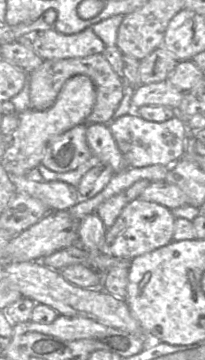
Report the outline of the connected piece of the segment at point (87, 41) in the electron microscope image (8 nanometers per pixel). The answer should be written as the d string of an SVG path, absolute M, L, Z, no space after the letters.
M50 27L29 32L17 38L16 42L31 49L43 60L88 57L102 54L106 47L91 27L71 35L61 34Z

